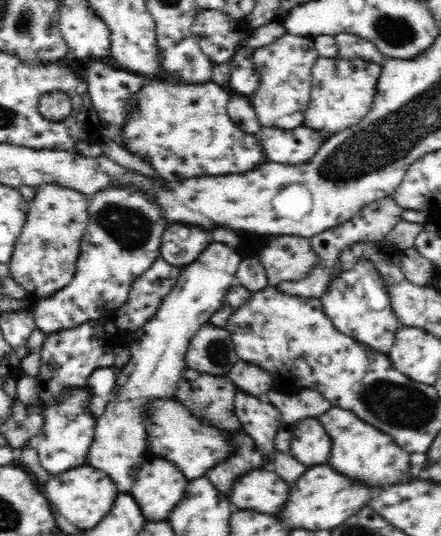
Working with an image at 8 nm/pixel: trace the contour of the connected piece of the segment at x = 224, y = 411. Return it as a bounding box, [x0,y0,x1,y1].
[175,366,241,430]

